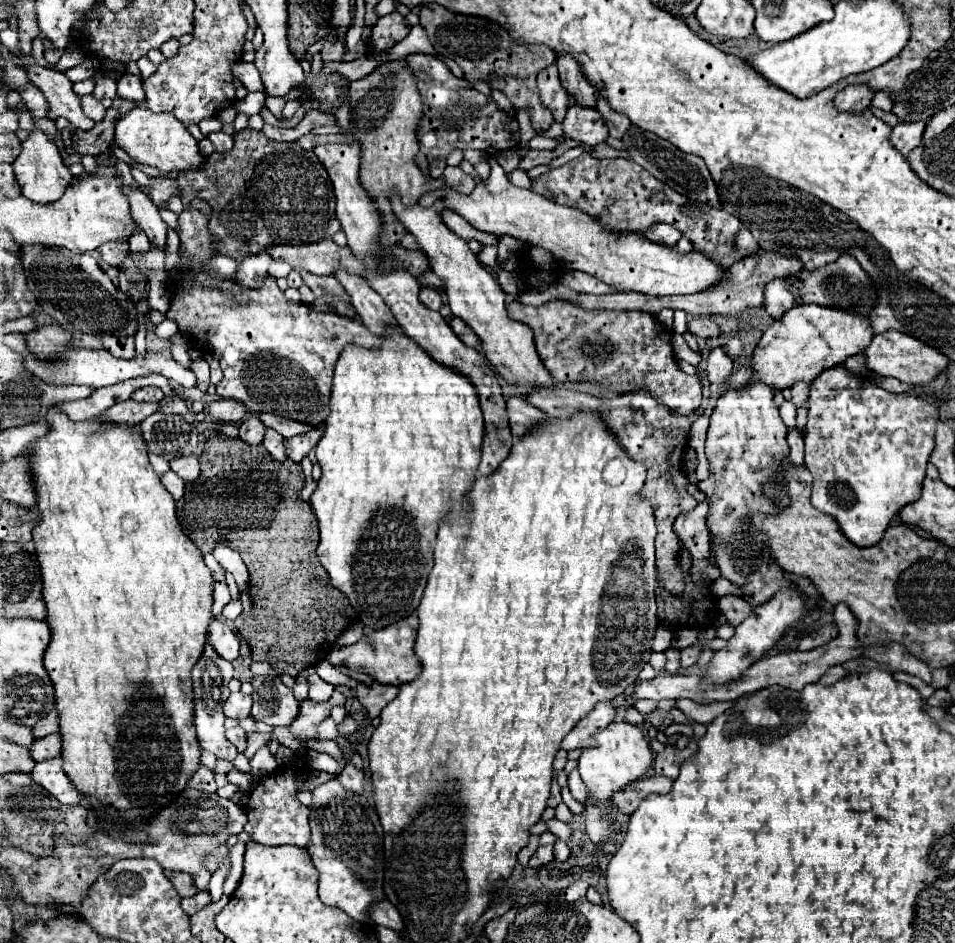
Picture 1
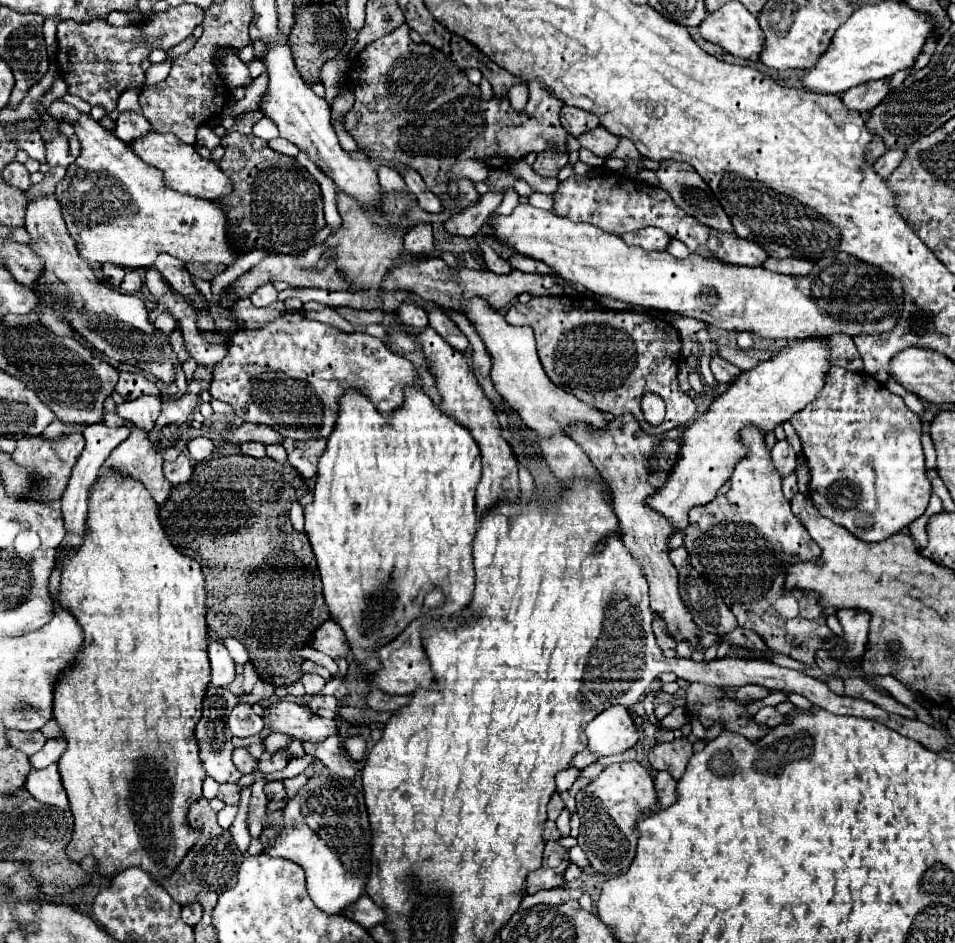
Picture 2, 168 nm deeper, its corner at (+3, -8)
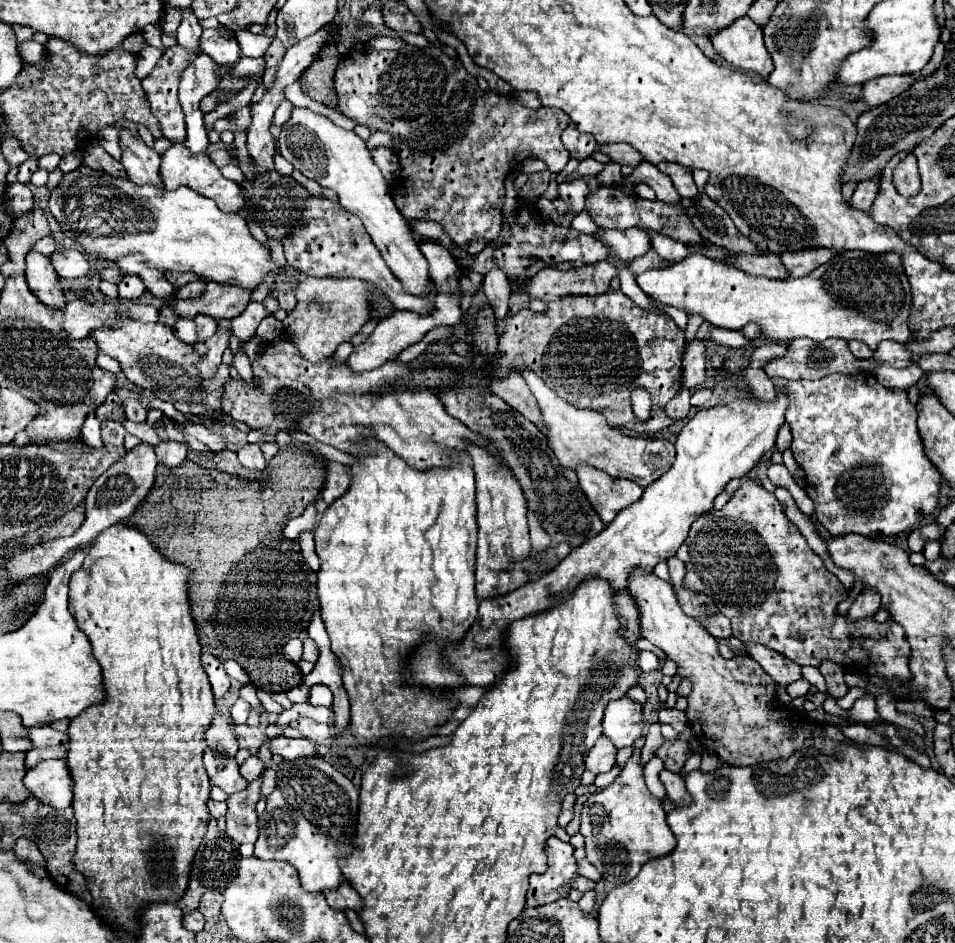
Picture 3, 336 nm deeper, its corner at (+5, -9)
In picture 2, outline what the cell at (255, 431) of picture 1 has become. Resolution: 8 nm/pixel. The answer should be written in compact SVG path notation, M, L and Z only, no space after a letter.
M242 443L240 451L248 457L266 457L266 447L262 443Z

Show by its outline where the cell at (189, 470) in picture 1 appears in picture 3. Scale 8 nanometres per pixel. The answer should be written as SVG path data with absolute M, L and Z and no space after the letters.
M160 442L156 446L156 456L162 464L166 464L170 470L178 468L184 460L186 460L186 454L188 454L188 448L180 442Z

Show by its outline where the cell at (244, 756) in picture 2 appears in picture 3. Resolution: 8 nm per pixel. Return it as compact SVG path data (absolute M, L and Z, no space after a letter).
M250 756L248 760L244 760L244 762L240 764L240 774L242 774L248 782L252 782L254 778L258 778L260 772L262 772L262 762L260 762L256 756Z

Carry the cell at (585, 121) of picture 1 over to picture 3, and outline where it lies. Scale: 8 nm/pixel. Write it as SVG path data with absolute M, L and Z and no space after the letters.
M600 144L598 150L602 154L606 154L612 162L618 164L628 164L628 166L636 166L638 162L642 162L644 158L640 156L640 152L636 152L630 144Z

